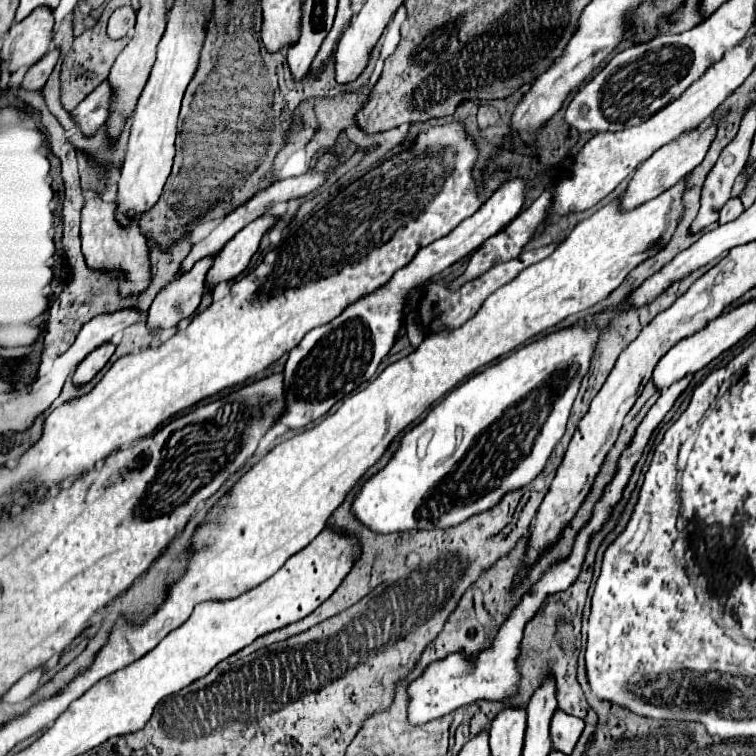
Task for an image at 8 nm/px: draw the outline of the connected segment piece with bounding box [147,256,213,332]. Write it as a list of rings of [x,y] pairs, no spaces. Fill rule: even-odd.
[[[203,258],[197,262],[191,272],[183,276],[175,276],[153,300],[149,314],[147,314],[147,328],[149,332],[159,332],[161,330],[171,330],[177,328],[177,324],[185,318],[189,318],[203,294],[205,294],[205,274],[211,266],[213,258]]]

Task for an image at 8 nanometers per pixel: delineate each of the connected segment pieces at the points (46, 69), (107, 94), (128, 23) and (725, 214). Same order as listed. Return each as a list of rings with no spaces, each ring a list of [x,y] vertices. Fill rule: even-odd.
[[[53,50],[53,52],[49,52],[49,54],[45,54],[45,58],[41,58],[37,64],[33,64],[33,66],[27,70],[25,78],[23,78],[21,88],[23,88],[23,90],[31,90],[31,92],[41,90],[41,88],[45,86],[47,78],[49,78],[49,74],[51,74],[55,62],[57,62],[57,56],[59,56],[59,52]]]
[[[103,82],[97,86],[73,112],[71,118],[75,124],[79,124],[83,136],[91,138],[107,120],[109,116],[109,102],[111,102],[111,88]]]
[[[121,6],[117,8],[111,18],[109,18],[109,26],[107,26],[107,34],[113,40],[123,38],[131,28],[135,26],[135,12],[131,6]]]
[[[729,198],[729,202],[727,202],[727,204],[721,208],[721,212],[719,212],[719,224],[727,224],[727,222],[735,220],[741,212],[743,212],[741,200],[737,200],[737,198]]]

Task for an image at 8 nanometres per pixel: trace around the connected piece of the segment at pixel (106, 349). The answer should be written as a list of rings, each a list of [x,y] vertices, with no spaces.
[[[103,344],[99,350],[93,350],[93,352],[77,366],[77,370],[75,370],[75,374],[73,374],[73,384],[75,384],[75,386],[83,386],[83,384],[91,382],[91,380],[99,374],[99,370],[107,364],[107,360],[113,356],[113,352],[115,352],[115,346],[113,346],[113,344]]]

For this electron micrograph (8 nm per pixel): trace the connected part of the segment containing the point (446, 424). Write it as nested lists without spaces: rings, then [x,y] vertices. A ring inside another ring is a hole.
[[[607,312],[587,318],[585,324],[565,328],[533,342],[457,386],[427,414],[423,422],[403,436],[401,446],[389,464],[365,482],[361,492],[355,496],[353,514],[367,528],[381,534],[413,528],[447,528],[493,508],[503,494],[529,484],[543,470],[551,450],[565,432],[579,384],[591,364],[593,346],[607,322]],[[449,438],[455,442],[453,448],[449,448]]]

